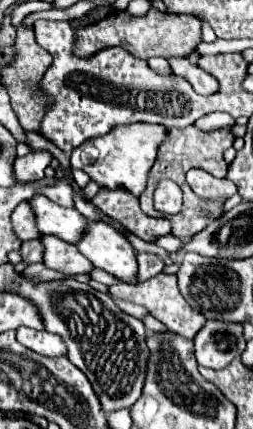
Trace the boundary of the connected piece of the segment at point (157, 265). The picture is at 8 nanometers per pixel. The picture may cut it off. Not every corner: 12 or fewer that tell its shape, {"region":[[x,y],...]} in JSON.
{"region":[[137,253],[137,281],[163,271],[163,261],[153,253]]}

